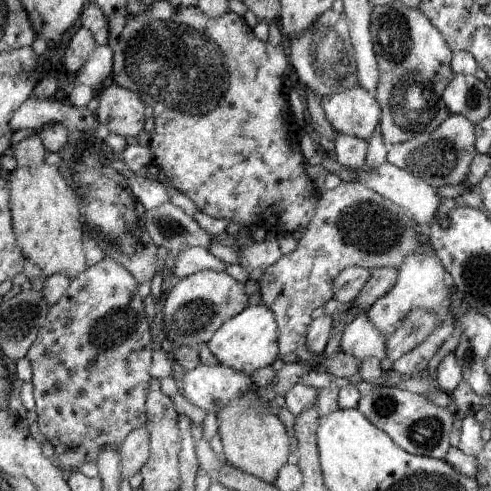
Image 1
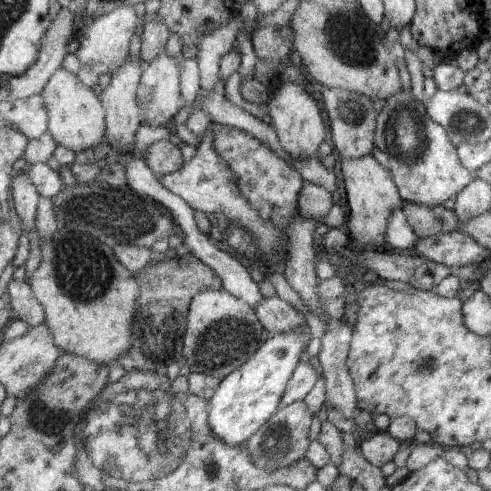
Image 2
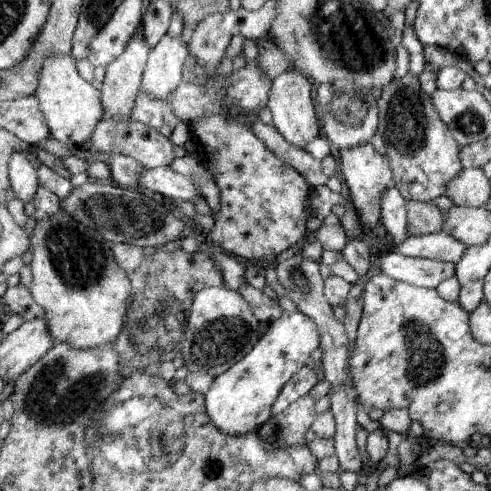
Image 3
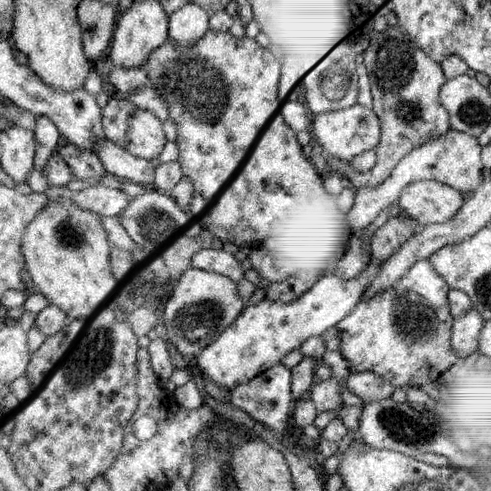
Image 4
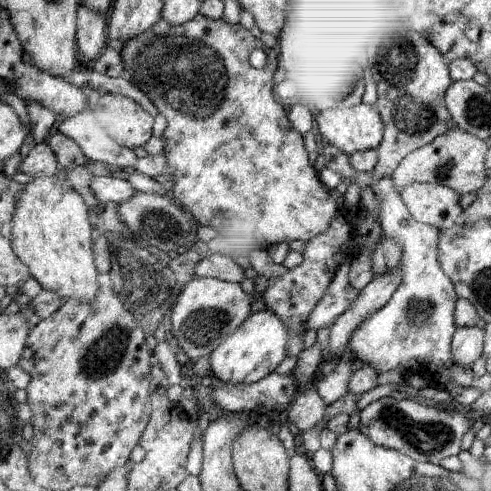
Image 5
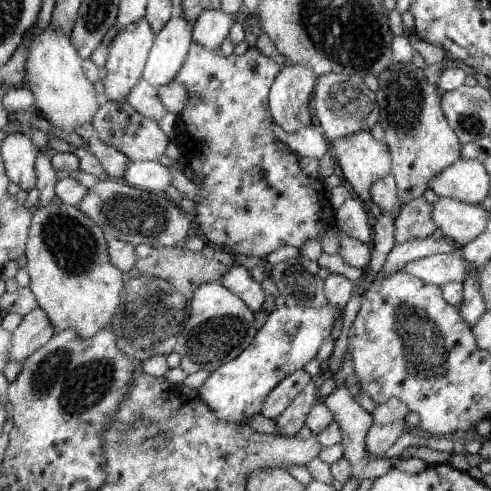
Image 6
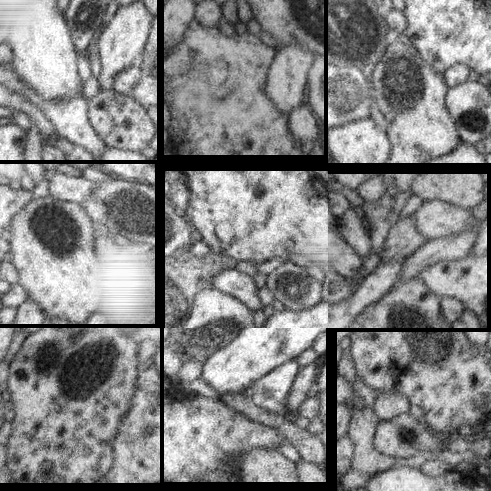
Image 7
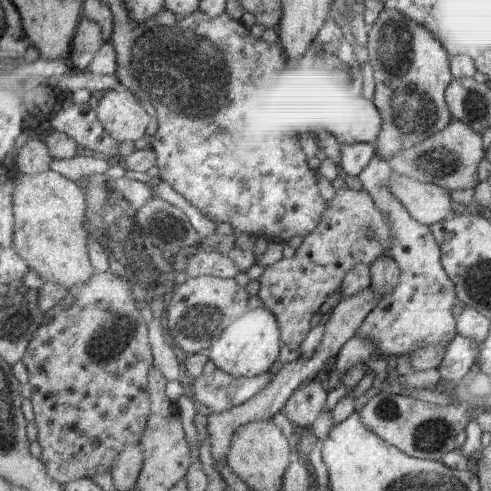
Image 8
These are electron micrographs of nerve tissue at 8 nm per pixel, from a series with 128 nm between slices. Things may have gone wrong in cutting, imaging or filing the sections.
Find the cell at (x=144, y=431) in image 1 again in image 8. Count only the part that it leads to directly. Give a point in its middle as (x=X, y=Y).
(x=127, y=470)

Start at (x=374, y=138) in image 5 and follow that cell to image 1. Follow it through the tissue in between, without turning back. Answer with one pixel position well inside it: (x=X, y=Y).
(x=357, y=113)

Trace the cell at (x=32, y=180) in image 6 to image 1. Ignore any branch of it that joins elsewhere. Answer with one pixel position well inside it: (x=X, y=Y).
(x=0, y=98)

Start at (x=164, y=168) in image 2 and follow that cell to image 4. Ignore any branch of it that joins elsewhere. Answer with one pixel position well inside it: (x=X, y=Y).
(x=133, y=129)

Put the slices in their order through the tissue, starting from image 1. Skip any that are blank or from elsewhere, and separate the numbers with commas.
1, 8, 5, 4, 7, 6, 3, 2

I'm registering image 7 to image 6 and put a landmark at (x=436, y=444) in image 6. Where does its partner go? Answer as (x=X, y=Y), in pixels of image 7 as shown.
(x=445, y=448)

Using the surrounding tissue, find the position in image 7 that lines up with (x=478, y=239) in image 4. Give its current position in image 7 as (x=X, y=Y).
(x=477, y=252)

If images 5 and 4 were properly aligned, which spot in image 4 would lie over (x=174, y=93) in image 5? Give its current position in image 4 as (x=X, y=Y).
(x=183, y=102)

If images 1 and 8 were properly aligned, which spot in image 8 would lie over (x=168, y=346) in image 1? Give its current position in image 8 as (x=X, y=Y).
(x=168, y=346)

